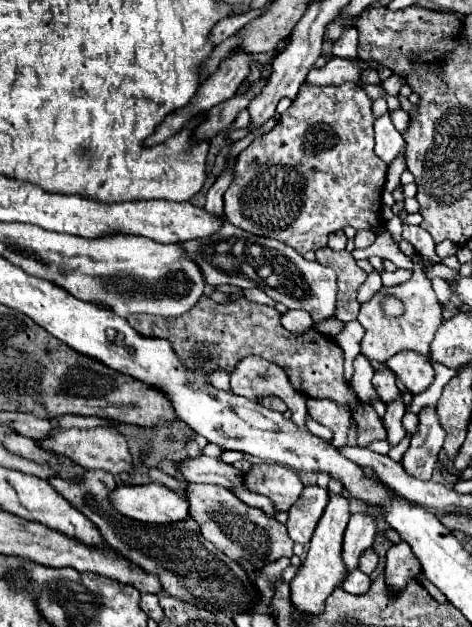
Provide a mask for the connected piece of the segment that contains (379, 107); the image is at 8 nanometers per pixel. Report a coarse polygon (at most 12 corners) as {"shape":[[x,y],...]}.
{"shape":[[381,82],[377,88],[381,96],[373,102],[373,114],[387,112],[387,92]]}

